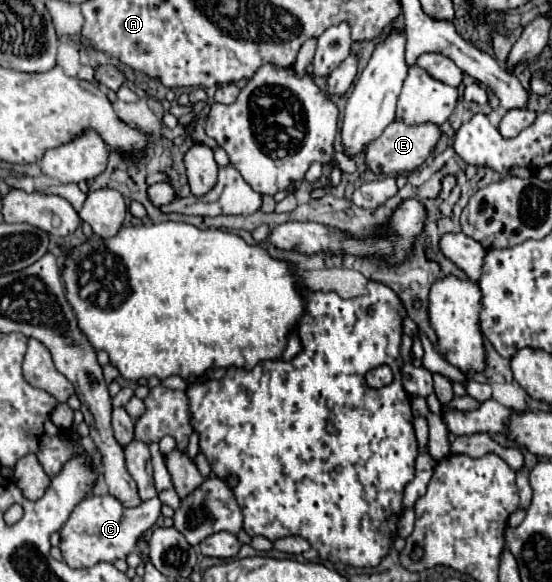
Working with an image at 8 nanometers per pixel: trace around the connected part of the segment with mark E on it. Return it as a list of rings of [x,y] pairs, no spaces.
[[[394,121],[386,127],[386,131],[368,145],[366,149],[366,165],[374,171],[374,173],[404,173],[404,171],[414,171],[416,167],[420,167],[426,157],[430,155],[430,151],[434,149],[434,145],[440,139],[440,127],[432,125],[432,123],[424,123],[424,125],[404,125],[402,121]]]

